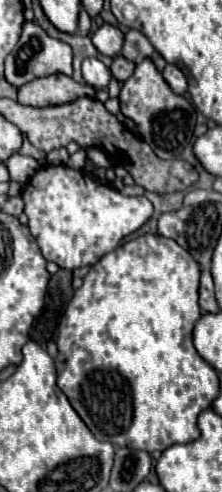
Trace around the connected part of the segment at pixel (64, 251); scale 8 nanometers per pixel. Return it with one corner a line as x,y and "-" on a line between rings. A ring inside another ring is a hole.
64,165
40,167
26,183
22,199
26,203
24,213
28,215
28,229
42,257
68,271
94,265
104,253
116,249
124,237
140,229
154,211
144,195
124,195
112,189
112,185
102,185
88,173

